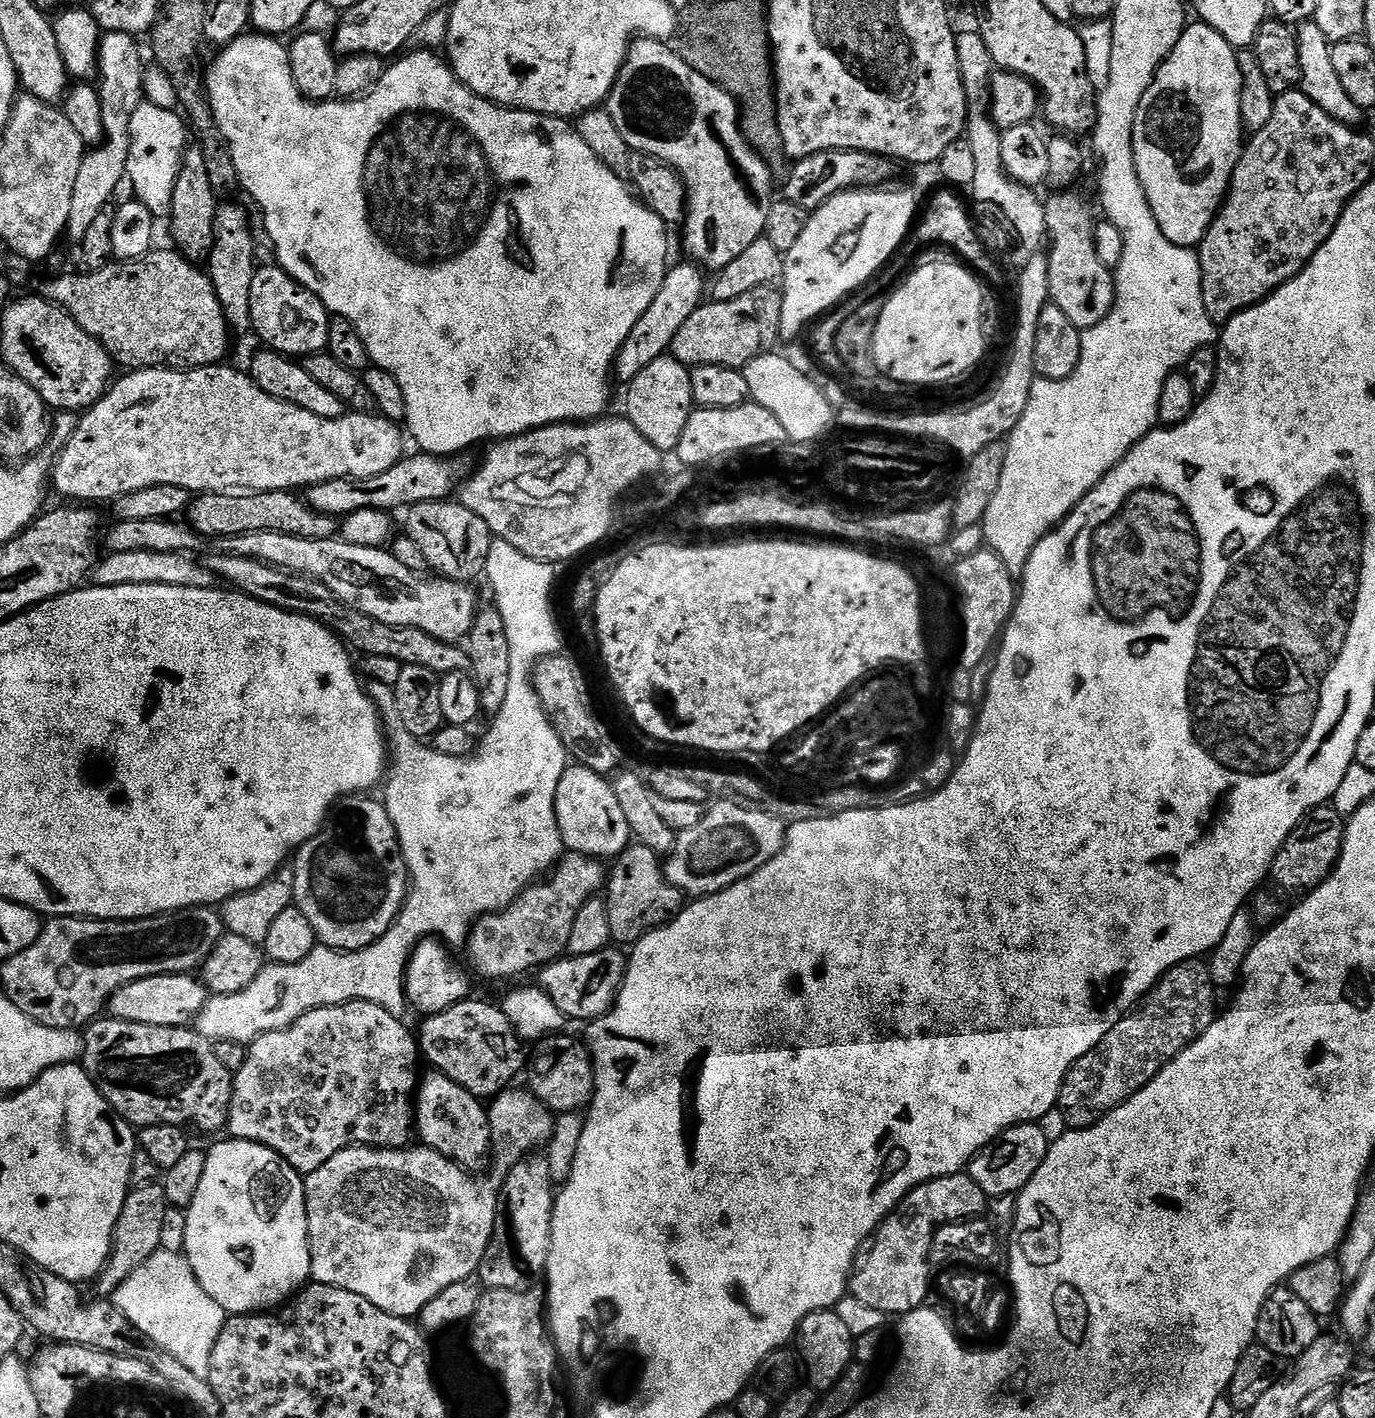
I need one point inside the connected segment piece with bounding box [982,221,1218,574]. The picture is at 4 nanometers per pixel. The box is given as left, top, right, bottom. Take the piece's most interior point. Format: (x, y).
(1073, 431)

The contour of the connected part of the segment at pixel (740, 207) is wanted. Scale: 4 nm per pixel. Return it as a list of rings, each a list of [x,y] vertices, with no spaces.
[[[640,38],[633,43],[624,60],[624,69],[618,74],[612,93],[608,95],[606,111],[610,118],[614,118],[618,134],[622,134],[633,153],[652,156],[648,158],[671,166],[682,177],[686,185],[686,219],[682,229],[684,244],[693,256],[689,257],[705,269],[719,270],[730,266],[730,262],[734,262],[742,250],[747,250],[756,239],[765,235],[768,208],[756,201],[759,199],[754,195],[749,181],[736,167],[733,153],[716,137],[716,128],[712,125],[731,122],[733,101],[724,89],[692,67],[681,53],[679,56],[668,47],[672,46],[663,40],[651,38]]]

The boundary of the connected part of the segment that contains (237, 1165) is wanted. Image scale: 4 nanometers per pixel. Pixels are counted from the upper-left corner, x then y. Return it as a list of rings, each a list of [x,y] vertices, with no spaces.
[[[224,1138],[221,1144],[214,1145],[212,1149],[208,1148],[206,1153],[202,1180],[193,1196],[192,1204],[186,1209],[183,1255],[187,1256],[188,1264],[194,1270],[196,1281],[200,1283],[202,1290],[206,1290],[206,1294],[210,1294],[210,1298],[214,1298],[214,1302],[218,1302],[218,1306],[222,1306],[225,1313],[247,1316],[275,1309],[289,1298],[295,1297],[309,1283],[312,1274],[312,1237],[308,1234],[308,1197],[304,1190],[305,1177],[273,1148],[267,1148],[264,1144],[256,1144],[253,1140]]]

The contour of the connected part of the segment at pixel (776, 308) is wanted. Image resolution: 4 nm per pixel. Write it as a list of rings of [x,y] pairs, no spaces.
[[[772,290],[747,292],[733,300],[717,300],[701,303],[690,318],[682,325],[682,330],[674,338],[671,355],[682,363],[727,364],[729,368],[740,368],[750,363],[760,353],[767,353],[772,343],[782,336],[780,300]]]

